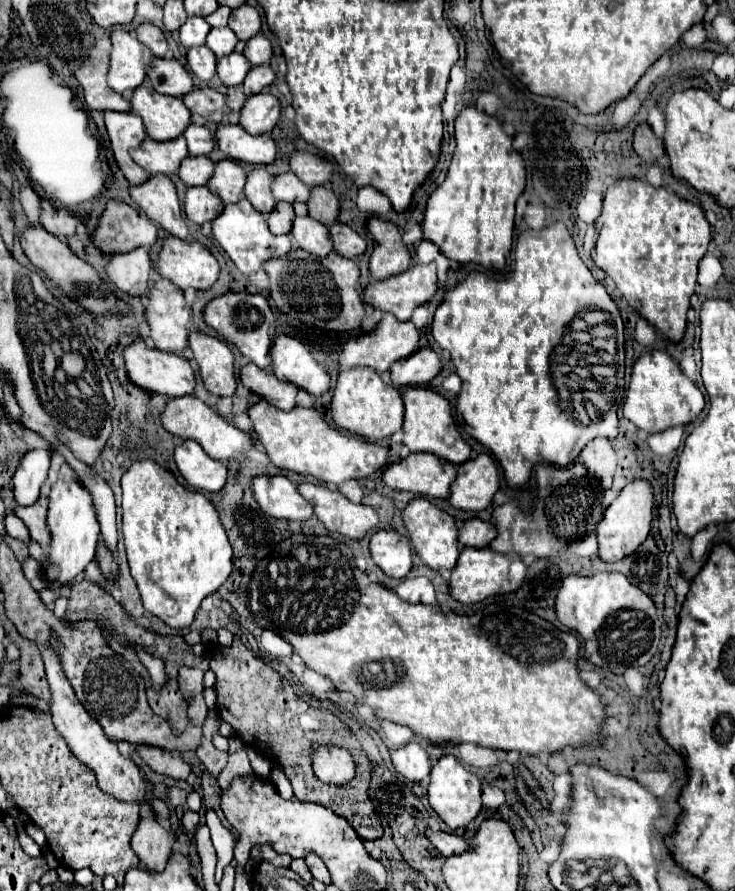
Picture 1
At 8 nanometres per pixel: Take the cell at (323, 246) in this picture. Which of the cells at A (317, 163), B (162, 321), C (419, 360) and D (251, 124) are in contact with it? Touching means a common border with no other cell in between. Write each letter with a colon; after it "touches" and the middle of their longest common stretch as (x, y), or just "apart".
A: apart
B: apart
C: apart
D: apart

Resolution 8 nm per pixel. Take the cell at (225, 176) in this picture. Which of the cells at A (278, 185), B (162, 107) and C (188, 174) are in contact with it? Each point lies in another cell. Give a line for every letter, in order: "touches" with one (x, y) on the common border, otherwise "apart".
A: apart
B: apart
C: touches (211, 174)

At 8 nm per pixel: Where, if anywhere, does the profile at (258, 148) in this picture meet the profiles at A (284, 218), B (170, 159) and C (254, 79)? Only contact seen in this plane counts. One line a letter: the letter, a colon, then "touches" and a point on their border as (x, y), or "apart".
A: apart
B: apart
C: apart

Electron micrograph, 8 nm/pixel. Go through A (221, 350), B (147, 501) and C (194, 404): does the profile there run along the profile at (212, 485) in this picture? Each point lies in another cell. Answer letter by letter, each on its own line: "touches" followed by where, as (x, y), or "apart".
A: apart
B: touches (193, 489)
C: touches (203, 449)

